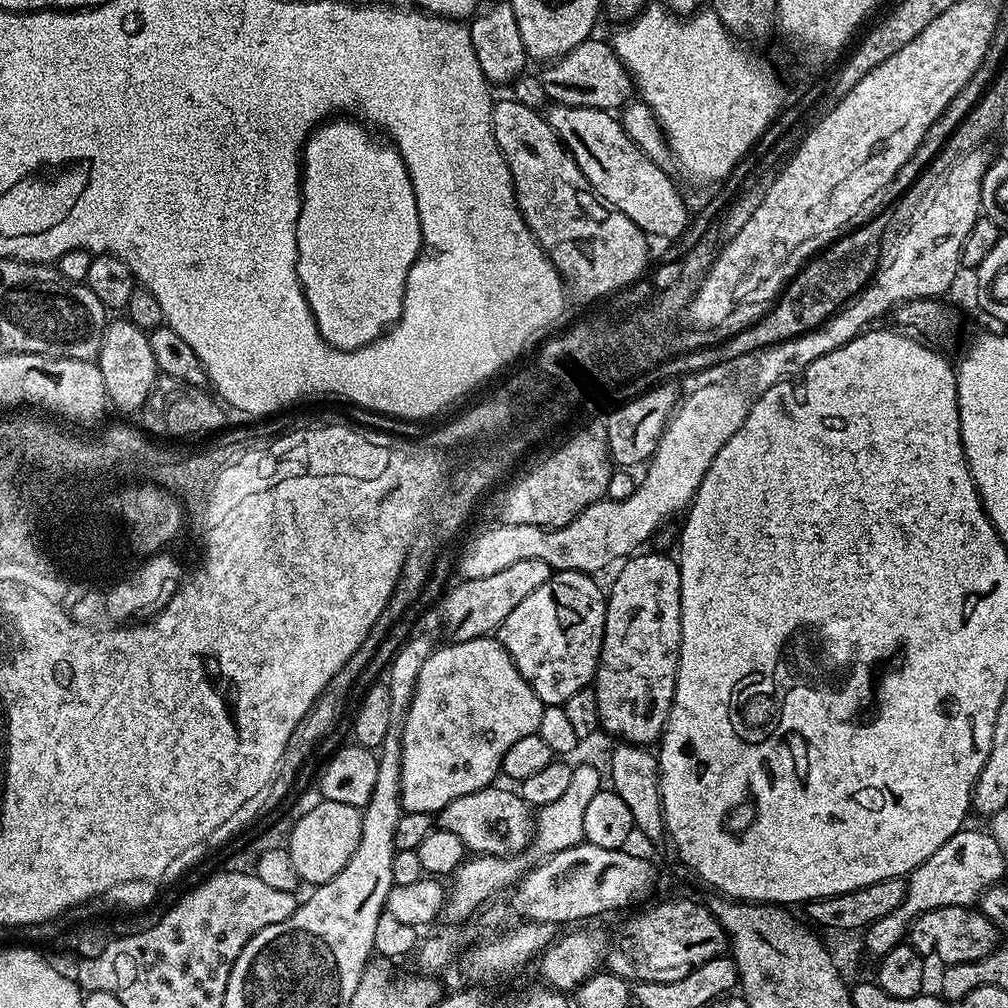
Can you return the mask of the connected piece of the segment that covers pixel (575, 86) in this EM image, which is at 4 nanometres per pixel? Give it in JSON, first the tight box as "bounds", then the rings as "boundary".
{"bounds":[538,39,634,112],"boundary":[[[596,39],[582,41],[578,46],[574,46],[574,50],[545,63],[541,67],[544,69],[539,69],[538,75],[549,101],[568,106],[601,108],[604,112],[619,110],[628,103],[634,92],[628,67],[616,57],[616,52],[607,39]]]}

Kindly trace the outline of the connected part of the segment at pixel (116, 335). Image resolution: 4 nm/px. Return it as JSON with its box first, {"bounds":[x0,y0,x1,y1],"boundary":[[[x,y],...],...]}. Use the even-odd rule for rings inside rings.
{"bounds":[98,318,158,413],"boundary":[[[127,318],[116,320],[113,324],[111,321],[104,330],[98,363],[102,370],[102,382],[106,386],[109,405],[120,412],[139,413],[146,398],[152,393],[158,375],[154,354],[150,351],[148,333],[134,326]]]}

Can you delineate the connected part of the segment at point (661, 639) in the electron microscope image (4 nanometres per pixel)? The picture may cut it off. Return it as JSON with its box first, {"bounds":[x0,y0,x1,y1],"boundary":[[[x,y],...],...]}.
{"bounds":[594,552,680,746],"boundary":[[[660,552],[633,555],[619,565],[620,573],[606,592],[604,645],[596,668],[594,687],[598,694],[600,727],[626,744],[652,746],[664,735],[672,699],[676,693],[676,675],[680,665],[680,565]]]}

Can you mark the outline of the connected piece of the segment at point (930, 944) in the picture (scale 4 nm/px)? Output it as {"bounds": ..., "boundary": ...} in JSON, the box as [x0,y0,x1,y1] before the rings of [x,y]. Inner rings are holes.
{"bounds":[910,906,1002,965],"boundary":[[[946,906],[938,910],[921,912],[910,925],[910,943],[925,958],[937,956],[941,965],[969,964],[981,960],[1001,943],[1002,933],[983,912],[969,906]]]}

